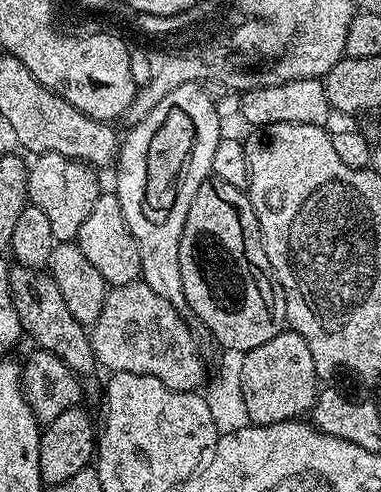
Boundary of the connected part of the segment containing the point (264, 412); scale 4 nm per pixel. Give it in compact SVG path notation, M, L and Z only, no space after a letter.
M283 330L276 334L276 338L268 338L268 342L241 353L240 360L242 365L238 368L238 388L242 391L242 408L251 425L296 420L305 417L314 407L320 391L320 381L316 362L312 362L312 350L308 350L308 342L304 342L300 333Z

